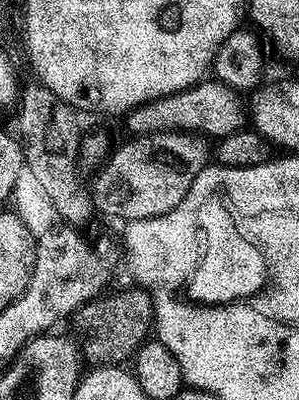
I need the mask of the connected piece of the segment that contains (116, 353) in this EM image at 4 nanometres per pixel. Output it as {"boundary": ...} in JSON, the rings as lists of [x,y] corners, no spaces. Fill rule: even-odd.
{"boundary":[[[131,287],[125,293],[101,295],[95,301],[87,301],[74,314],[74,322],[84,336],[82,340],[83,354],[101,365],[123,366],[131,362],[140,350],[140,346],[149,340],[156,320],[156,307],[147,289]],[[109,296],[109,297],[108,297]],[[128,361],[128,362],[124,362]]]}

